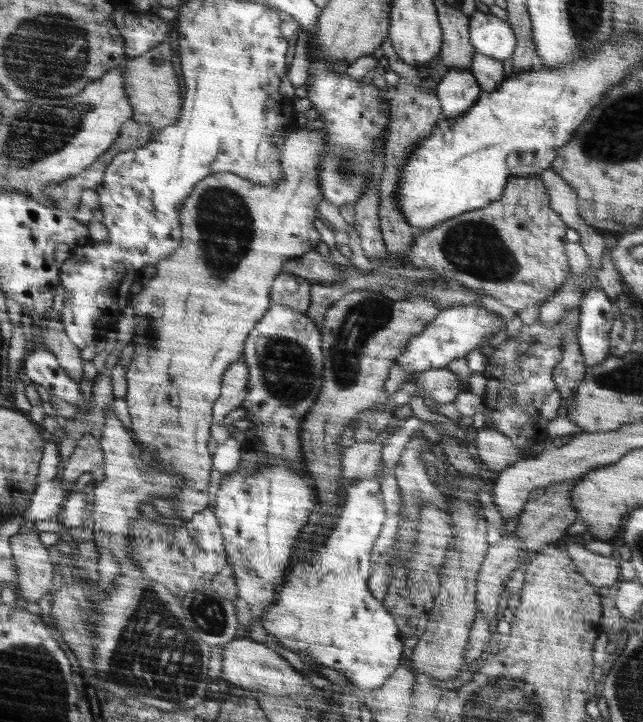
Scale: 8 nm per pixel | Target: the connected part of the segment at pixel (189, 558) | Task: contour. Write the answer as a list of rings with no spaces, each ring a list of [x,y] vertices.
[[[208,510],[196,513],[190,521],[178,525],[174,534],[166,534],[166,526],[160,520],[137,516],[130,525],[128,537],[129,555],[137,562],[143,575],[164,585],[180,600],[186,594],[193,595],[194,588],[199,592],[200,584],[208,584],[224,566],[224,546],[218,519]]]

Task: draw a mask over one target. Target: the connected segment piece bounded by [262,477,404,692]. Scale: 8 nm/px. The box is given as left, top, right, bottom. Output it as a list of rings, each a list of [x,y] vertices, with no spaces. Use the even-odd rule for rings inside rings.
[[[359,478],[347,488],[345,502],[338,523],[329,533],[326,543],[314,546],[312,559],[299,561],[295,574],[306,584],[298,584],[294,576],[294,567],[290,568],[290,577],[286,576],[286,584],[277,588],[277,600],[263,616],[264,630],[274,636],[284,648],[296,654],[306,653],[315,658],[319,666],[333,668],[344,676],[362,692],[380,688],[395,673],[403,657],[403,643],[398,634],[398,627],[390,612],[371,593],[371,550],[385,521],[386,509],[380,491],[380,483],[376,479]]]

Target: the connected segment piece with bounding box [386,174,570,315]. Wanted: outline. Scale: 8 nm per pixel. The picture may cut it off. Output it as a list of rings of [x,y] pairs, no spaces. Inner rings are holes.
[[[540,174],[512,178],[500,201],[459,214],[432,230],[420,232],[405,254],[389,254],[386,265],[433,270],[439,276],[493,296],[518,314],[526,310],[534,315],[570,276],[570,266],[564,254],[566,230],[567,224],[552,207]]]

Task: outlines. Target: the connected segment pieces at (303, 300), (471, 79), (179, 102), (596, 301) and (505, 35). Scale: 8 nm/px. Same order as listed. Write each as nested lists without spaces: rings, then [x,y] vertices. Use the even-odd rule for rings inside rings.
[[[281,272],[271,286],[270,299],[274,304],[289,306],[306,313],[310,306],[310,285],[305,278]]]
[[[451,68],[435,88],[446,117],[462,116],[481,95],[481,88],[470,69]]]
[[[164,42],[164,46],[156,46],[155,49],[140,57],[128,58],[122,67],[126,93],[134,108],[134,116],[130,119],[135,120],[138,124],[151,126],[151,141],[156,140],[156,135],[163,128],[175,124],[182,113],[183,100],[180,97],[176,71],[172,67],[172,57],[171,42]]]
[[[600,287],[588,289],[579,306],[577,341],[587,368],[595,367],[610,355],[610,332],[617,313]]]
[[[482,11],[470,16],[469,39],[476,53],[502,62],[513,56],[517,43],[507,21]]]

